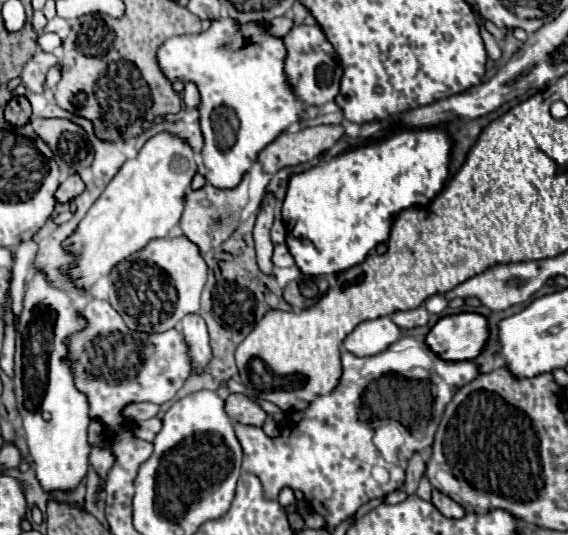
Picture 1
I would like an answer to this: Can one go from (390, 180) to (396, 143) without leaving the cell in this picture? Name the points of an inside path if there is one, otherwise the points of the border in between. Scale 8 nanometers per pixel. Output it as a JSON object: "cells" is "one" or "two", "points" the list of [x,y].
{"cells":"one","points":[[385,150]]}

